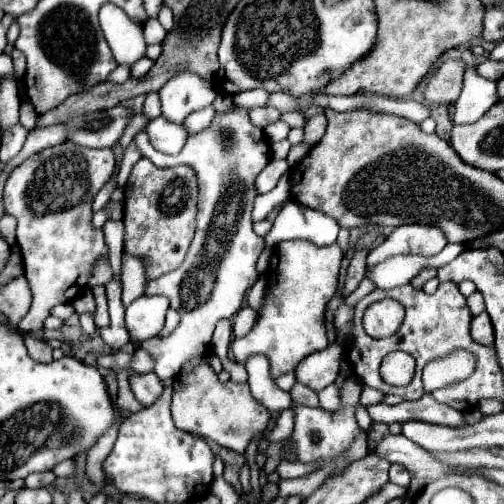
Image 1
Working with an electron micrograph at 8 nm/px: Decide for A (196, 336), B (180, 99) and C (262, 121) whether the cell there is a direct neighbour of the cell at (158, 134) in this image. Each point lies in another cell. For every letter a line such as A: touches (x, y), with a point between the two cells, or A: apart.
A: touches (162, 151)
B: touches (170, 121)
C: apart

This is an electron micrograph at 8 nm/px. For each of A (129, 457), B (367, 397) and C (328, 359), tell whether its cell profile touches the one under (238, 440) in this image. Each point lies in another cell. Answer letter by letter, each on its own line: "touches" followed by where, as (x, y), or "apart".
A: touches (178, 427)
B: apart
C: apart

